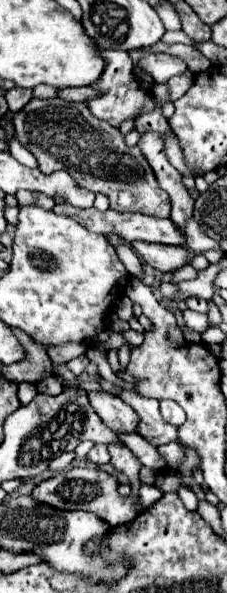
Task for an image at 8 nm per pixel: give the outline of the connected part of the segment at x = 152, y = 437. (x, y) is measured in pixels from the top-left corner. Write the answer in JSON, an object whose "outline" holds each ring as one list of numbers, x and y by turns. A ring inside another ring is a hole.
{"outline":[[100,380,100,384,108,392,120,392,122,400,138,412,138,416,140,416,140,436,144,436,150,444,160,446,160,444,178,442,178,428,164,422,164,418,160,414,158,400,144,398,144,396,132,392,132,390,120,390,106,380]]}

